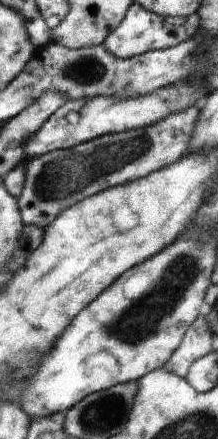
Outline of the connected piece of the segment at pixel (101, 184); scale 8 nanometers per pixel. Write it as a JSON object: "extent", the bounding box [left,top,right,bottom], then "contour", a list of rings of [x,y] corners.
{"extent":[18,103,202,228],"contour":[[[197,103],[154,125],[106,134],[72,149],[56,149],[29,159],[24,188],[18,198],[23,224],[46,228],[64,210],[93,194],[134,182],[182,160],[193,149],[202,110],[202,104]]]}

